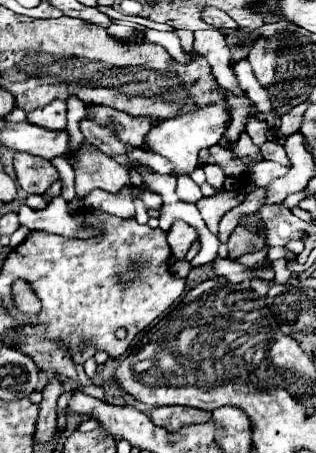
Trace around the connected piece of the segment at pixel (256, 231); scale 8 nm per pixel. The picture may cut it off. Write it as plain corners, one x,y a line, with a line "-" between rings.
236,225
228,239
228,259
238,259
246,253
254,253
264,249
266,237
264,237
264,227
262,225

